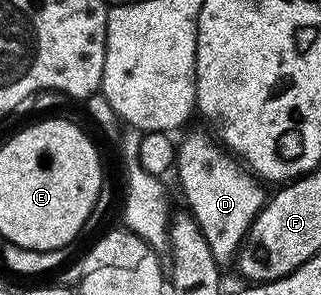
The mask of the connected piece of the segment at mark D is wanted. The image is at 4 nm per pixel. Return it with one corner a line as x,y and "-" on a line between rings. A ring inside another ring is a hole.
190,133
176,145
176,174
186,196
185,208
202,230
212,255
219,263
233,262
246,232
268,200
263,182
243,162
227,151
213,136

